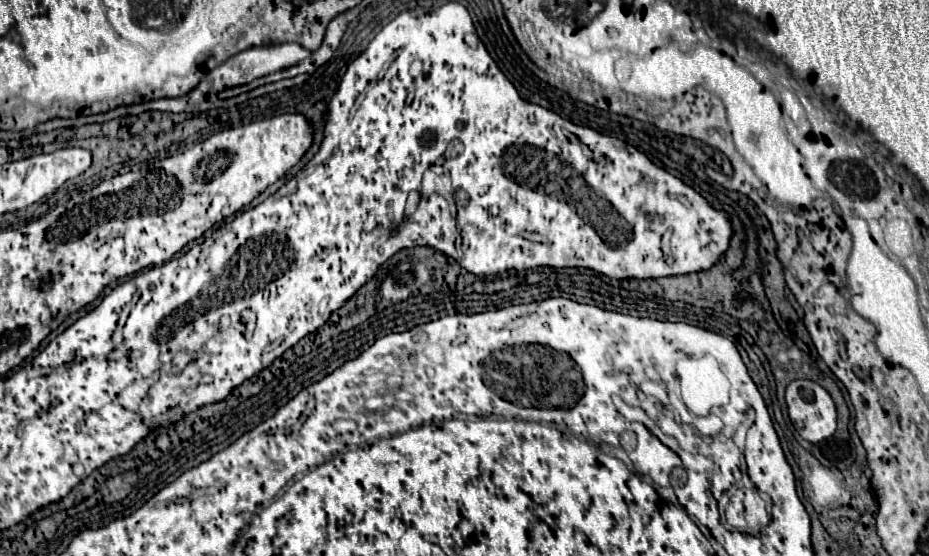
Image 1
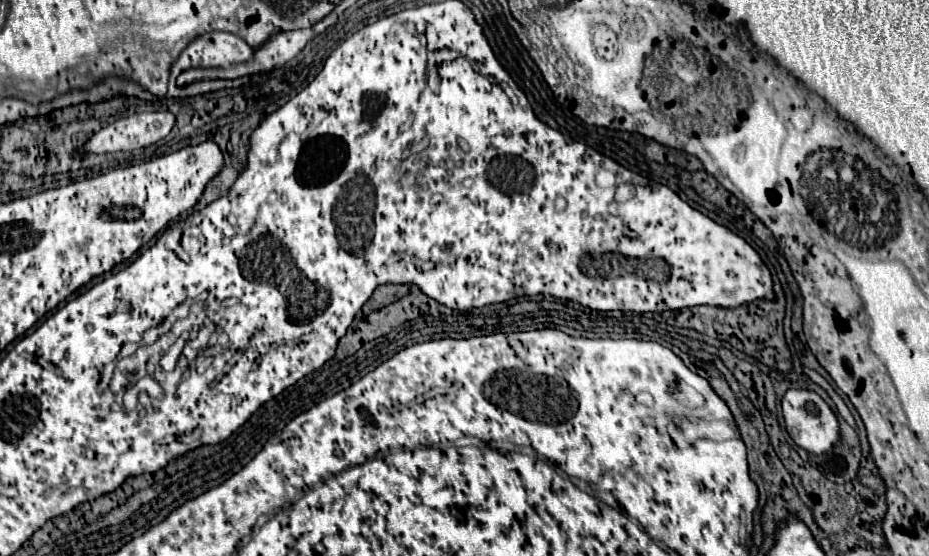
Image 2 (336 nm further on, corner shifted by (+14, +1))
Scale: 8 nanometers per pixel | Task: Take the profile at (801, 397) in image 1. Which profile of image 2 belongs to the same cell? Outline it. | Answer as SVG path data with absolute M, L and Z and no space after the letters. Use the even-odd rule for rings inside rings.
M789 389L783 395L783 399L781 399L781 407L783 407L783 417L785 417L787 433L805 451L809 451L809 453L825 453L839 439L837 417L833 415L829 405L815 391Z

